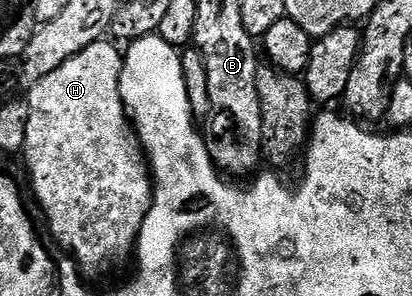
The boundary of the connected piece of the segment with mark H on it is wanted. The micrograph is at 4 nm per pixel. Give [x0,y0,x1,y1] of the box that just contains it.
[23,41,153,276]

